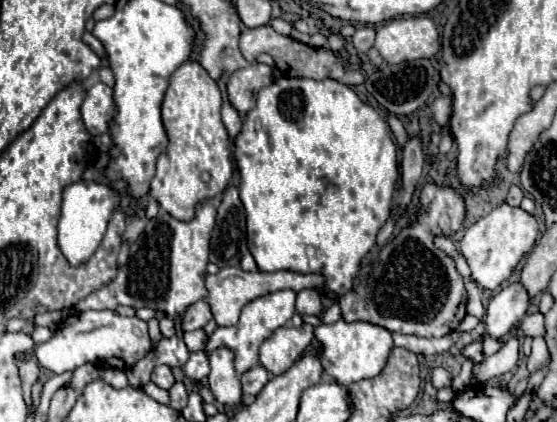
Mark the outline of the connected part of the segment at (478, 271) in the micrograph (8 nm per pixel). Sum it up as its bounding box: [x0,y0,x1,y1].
[460,203,538,289]

